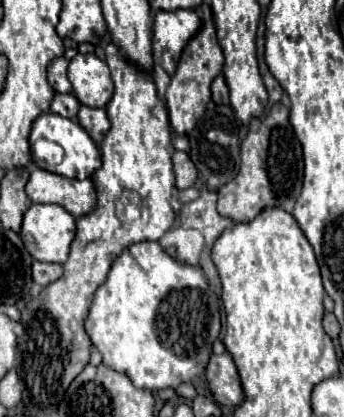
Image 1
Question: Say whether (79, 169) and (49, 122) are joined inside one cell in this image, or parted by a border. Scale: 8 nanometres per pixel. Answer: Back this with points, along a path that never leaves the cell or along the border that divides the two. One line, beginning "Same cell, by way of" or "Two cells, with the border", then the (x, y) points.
Same cell, by way of (79, 168), (75, 158), (69, 146)

